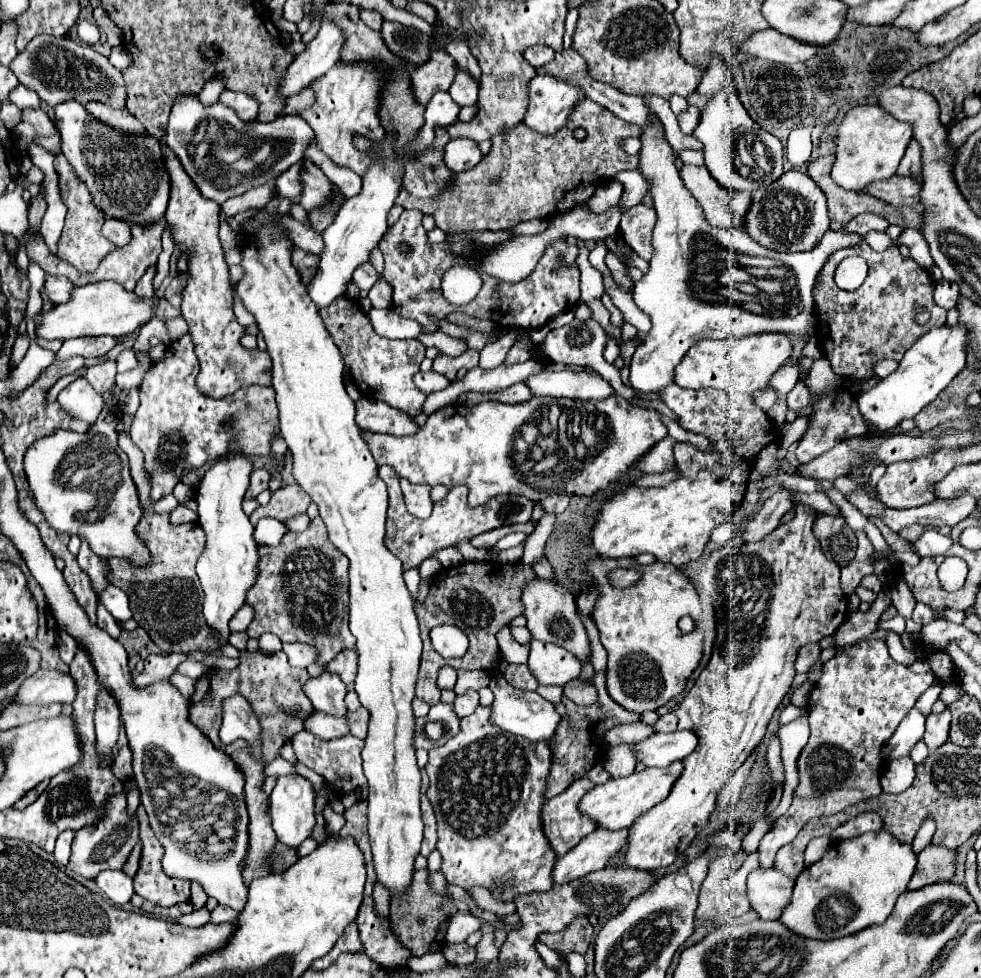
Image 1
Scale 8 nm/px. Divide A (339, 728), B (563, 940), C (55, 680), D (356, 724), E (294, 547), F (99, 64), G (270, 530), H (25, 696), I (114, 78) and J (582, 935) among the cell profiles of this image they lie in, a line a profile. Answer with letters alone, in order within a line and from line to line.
A
B J
C H
D
E
F I
G

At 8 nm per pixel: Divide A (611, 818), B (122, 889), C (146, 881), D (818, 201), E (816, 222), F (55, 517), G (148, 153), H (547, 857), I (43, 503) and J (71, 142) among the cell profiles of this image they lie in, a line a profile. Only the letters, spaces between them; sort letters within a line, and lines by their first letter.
A
B
C
D E
F I
G J
H

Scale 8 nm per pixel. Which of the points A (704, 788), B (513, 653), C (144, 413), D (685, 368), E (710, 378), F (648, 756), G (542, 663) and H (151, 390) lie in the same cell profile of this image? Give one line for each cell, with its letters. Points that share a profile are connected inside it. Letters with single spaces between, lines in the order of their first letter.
A
B
C H
D E
F
G

